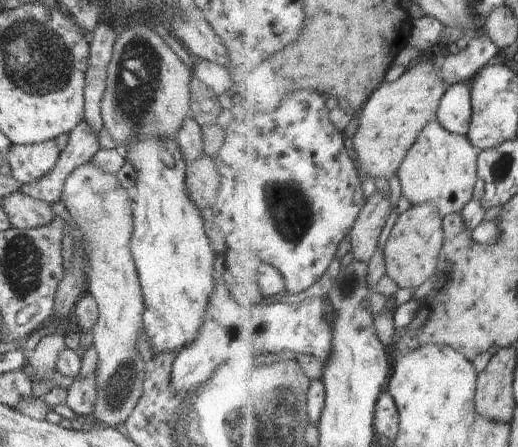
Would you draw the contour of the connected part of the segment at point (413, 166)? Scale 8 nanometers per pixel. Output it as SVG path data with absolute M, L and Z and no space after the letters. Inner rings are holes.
M439 118L433 120L398 172L403 196L413 205L435 202L445 217L464 212L469 202L475 199L481 153L468 135L455 134L447 130Z

